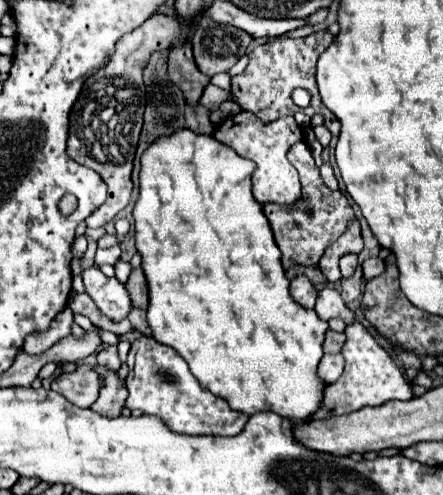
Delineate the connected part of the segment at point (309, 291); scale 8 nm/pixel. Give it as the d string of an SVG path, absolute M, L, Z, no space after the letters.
M296 276L292 282L290 282L290 294L292 298L302 304L304 308L314 308L314 302L316 302L316 286L306 278L306 276Z

